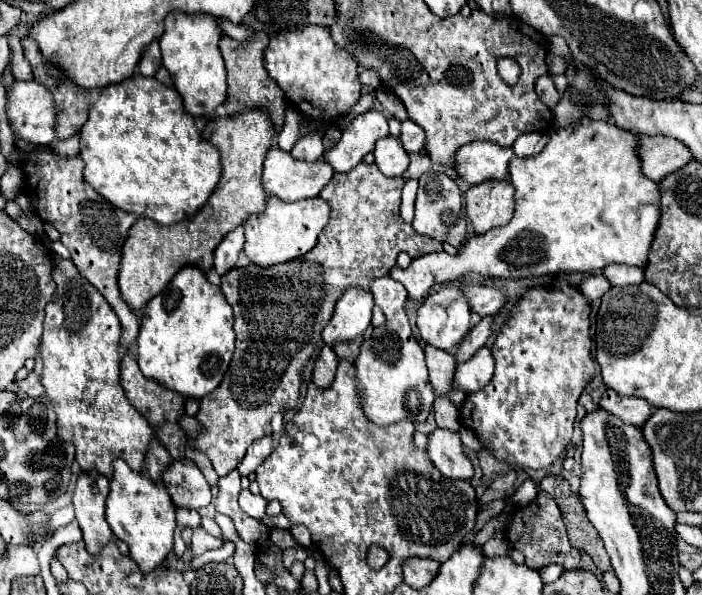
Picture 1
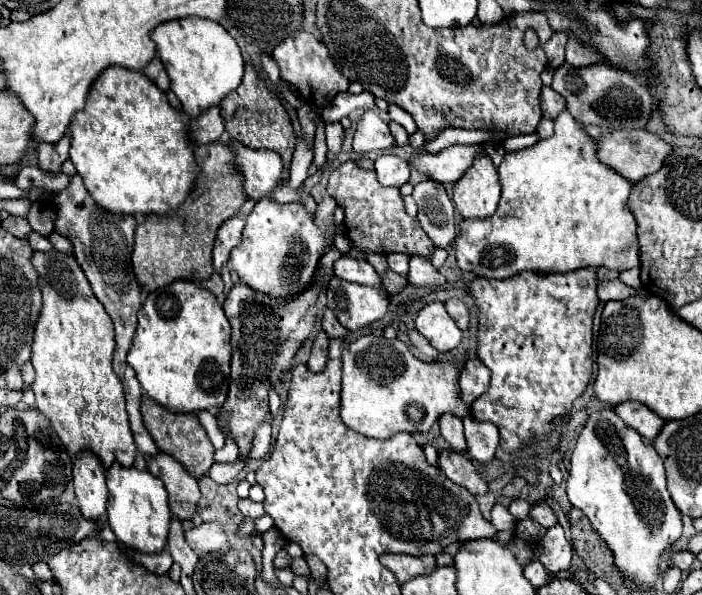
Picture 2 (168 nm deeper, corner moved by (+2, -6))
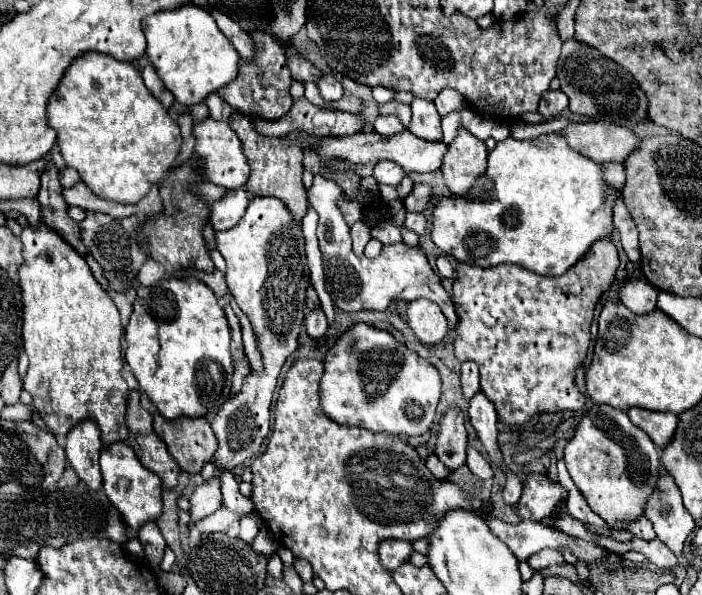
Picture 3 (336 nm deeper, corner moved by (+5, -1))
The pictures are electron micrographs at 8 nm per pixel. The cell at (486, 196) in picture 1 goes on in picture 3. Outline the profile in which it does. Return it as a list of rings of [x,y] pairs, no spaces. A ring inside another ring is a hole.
[[[460,131],[460,135],[448,145],[450,151],[446,153],[446,163],[442,165],[442,175],[444,175],[444,183],[450,189],[452,195],[464,197],[470,193],[470,187],[474,187],[474,183],[486,173],[486,145],[484,141],[476,139],[474,135],[470,135],[468,131]]]

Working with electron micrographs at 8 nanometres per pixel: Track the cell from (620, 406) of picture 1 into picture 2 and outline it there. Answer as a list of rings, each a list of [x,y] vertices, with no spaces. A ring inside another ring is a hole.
[[[623,402],[615,406],[615,412],[617,416],[621,416],[621,420],[625,420],[625,424],[629,424],[629,428],[641,432],[641,436],[649,440],[655,440],[657,432],[661,432],[665,424],[663,418],[659,418],[641,402]]]

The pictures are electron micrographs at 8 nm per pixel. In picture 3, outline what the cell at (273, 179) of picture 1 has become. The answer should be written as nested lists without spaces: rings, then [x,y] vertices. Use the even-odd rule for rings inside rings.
[[[212,119],[200,121],[194,125],[194,137],[196,137],[194,155],[202,159],[202,171],[206,181],[222,185],[226,189],[240,189],[246,185],[250,175],[250,165],[242,151],[242,141],[238,139],[238,135],[234,135],[234,131],[226,121],[212,121]]]

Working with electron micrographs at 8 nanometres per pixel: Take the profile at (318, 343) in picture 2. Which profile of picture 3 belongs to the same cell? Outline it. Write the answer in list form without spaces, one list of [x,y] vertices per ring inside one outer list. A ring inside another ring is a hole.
[[[320,309],[318,311],[310,311],[306,315],[306,333],[308,333],[310,339],[314,339],[314,341],[322,339],[324,333],[326,333],[326,329],[328,329],[326,315]]]

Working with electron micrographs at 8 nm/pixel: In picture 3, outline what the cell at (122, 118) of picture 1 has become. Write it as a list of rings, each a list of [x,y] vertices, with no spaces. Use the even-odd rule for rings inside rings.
[[[96,51],[82,55],[72,63],[72,67],[68,67],[56,95],[48,103],[48,123],[58,133],[58,143],[66,165],[74,167],[80,179],[98,197],[118,203],[136,203],[148,195],[150,187],[164,179],[180,153],[180,127],[170,117],[168,109],[154,95],[150,95],[138,69],[128,61],[118,61]]]

